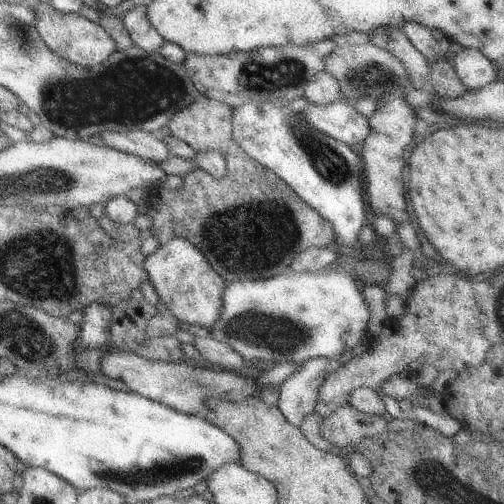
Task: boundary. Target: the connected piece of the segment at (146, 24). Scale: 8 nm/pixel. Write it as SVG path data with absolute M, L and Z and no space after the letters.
M136 5L123 17L123 25L126 27L133 44L142 47L148 52L159 52L159 48L165 43L162 35L152 26L148 18L147 6Z

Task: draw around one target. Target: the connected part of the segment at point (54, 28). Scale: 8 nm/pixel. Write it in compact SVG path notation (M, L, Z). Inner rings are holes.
M42 2L31 9L37 12L37 29L48 48L71 63L91 67L104 62L118 50L117 42L102 28L102 25L88 20L79 12L63 13L52 5Z

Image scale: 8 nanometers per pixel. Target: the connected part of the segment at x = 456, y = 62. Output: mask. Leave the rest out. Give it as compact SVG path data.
M463 48L449 58L458 78L468 90L484 88L496 80L497 68L481 50Z

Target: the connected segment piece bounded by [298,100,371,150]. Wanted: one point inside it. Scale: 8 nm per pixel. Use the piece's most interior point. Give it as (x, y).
(341, 121)

